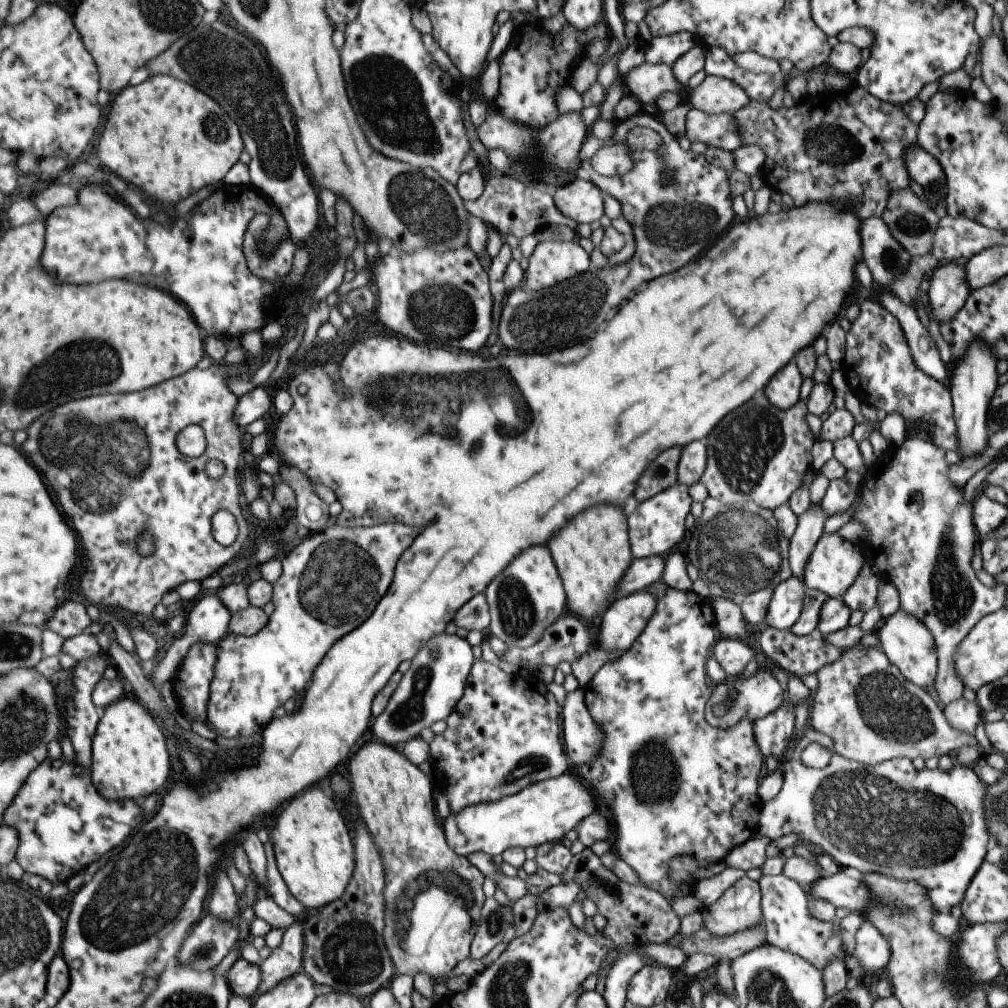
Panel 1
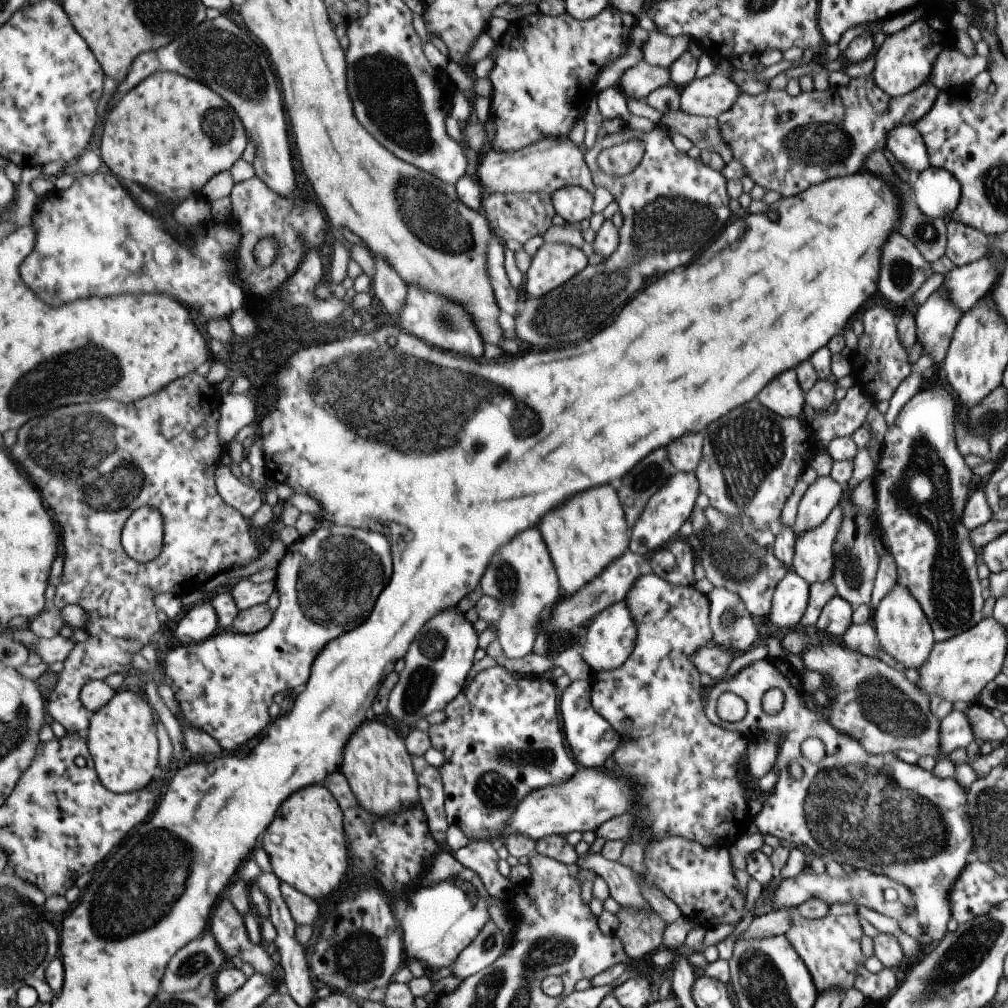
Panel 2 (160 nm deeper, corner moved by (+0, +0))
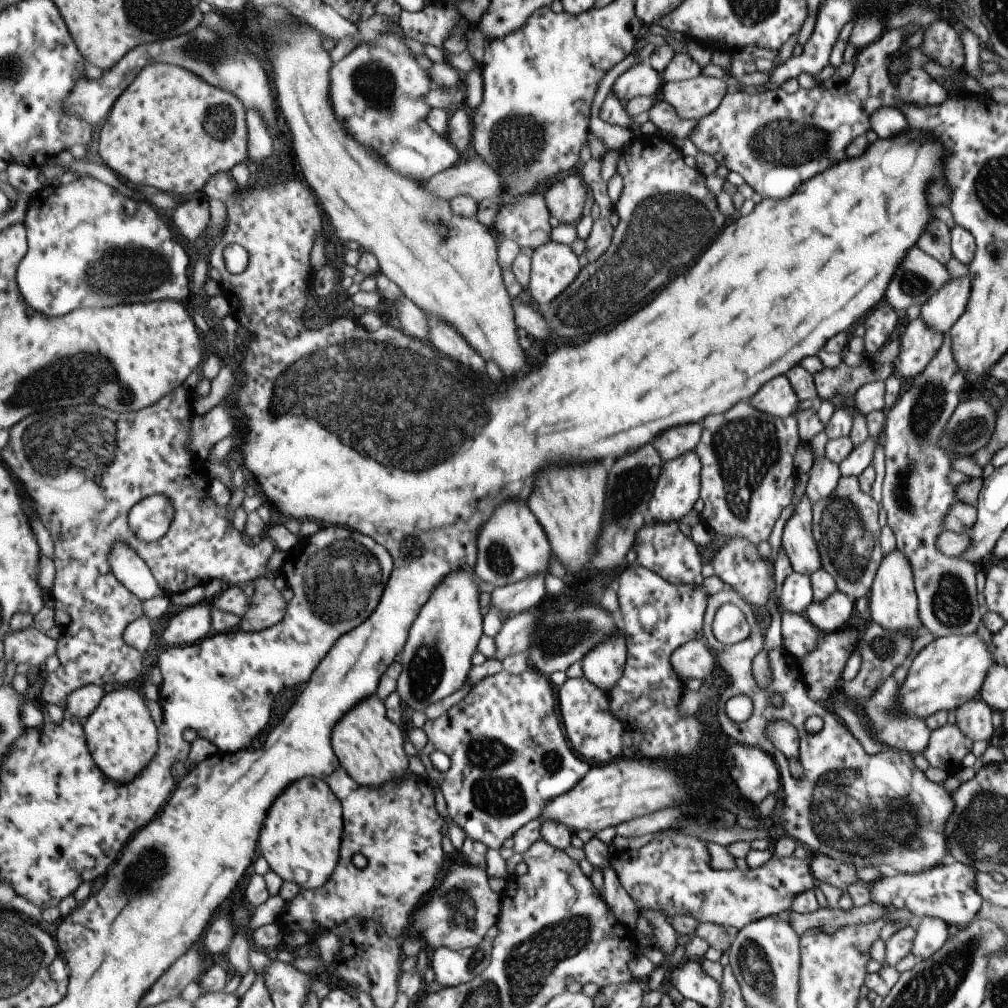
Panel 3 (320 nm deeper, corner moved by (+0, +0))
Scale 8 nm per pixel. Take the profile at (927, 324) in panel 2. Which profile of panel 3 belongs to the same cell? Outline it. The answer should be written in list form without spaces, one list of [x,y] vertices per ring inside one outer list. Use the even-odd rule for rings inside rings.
[[[919,316],[909,320],[899,341],[899,352],[893,360],[893,374],[900,380],[914,378],[923,372],[943,342],[943,334],[931,332]]]

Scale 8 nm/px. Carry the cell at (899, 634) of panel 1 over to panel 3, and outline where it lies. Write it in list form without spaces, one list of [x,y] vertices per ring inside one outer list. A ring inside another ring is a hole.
[[[894,549],[887,552],[887,554],[883,554],[881,564],[875,572],[867,600],[872,623],[881,626],[883,630],[903,632],[903,634],[908,634],[914,639],[925,632],[921,620],[919,620],[919,614],[917,614],[917,600],[911,568],[909,568],[909,562],[905,560],[905,556],[899,550]]]

